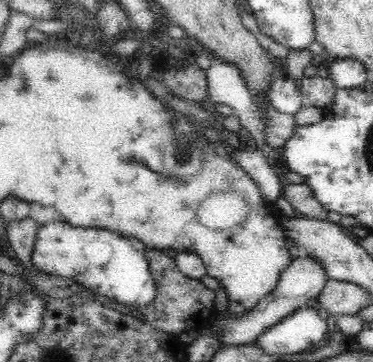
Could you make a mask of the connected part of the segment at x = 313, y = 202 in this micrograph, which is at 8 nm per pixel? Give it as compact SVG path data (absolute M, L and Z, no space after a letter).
M285 181L282 193L295 209L296 214L299 213L305 217L327 221L328 211L322 208L306 183L294 184Z

